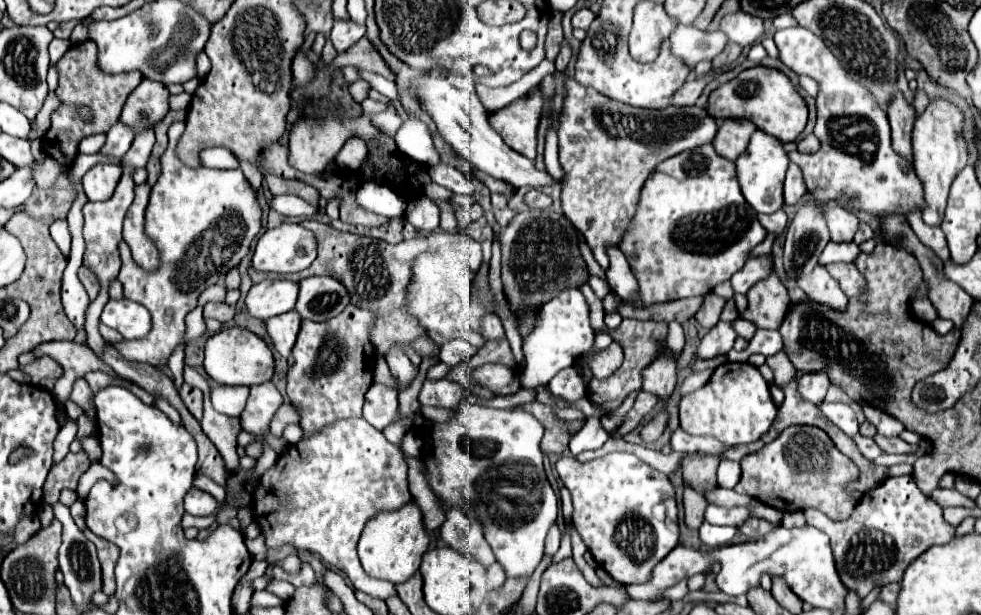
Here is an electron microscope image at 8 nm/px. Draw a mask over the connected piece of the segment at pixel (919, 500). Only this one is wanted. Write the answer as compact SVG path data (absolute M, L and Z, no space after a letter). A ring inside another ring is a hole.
M910 475L888 477L876 489L862 495L854 513L846 521L832 521L820 511L806 509L806 523L830 537L840 579L846 589L856 589L866 597L874 587L902 581L906 567L932 545L946 545L954 539L954 527L942 517L942 507L924 495Z

